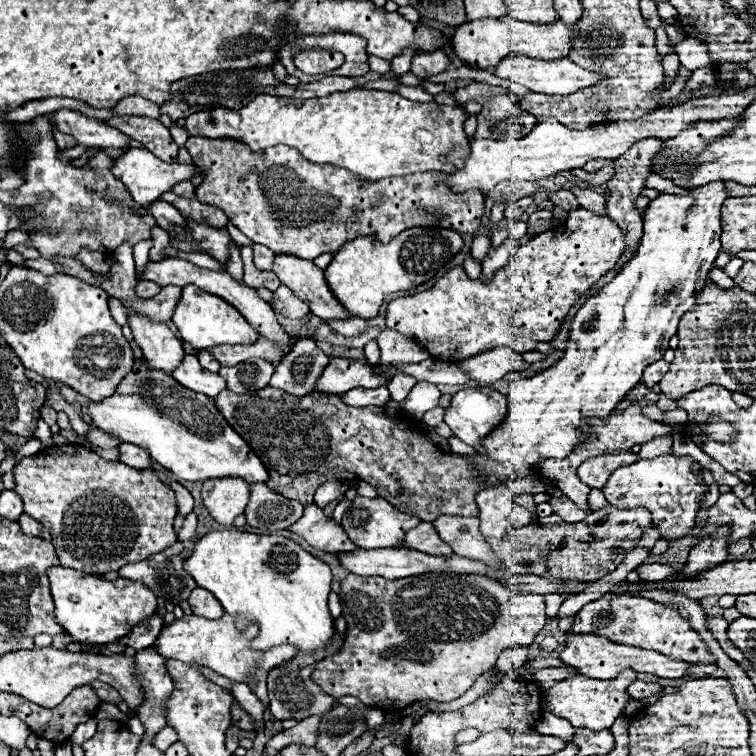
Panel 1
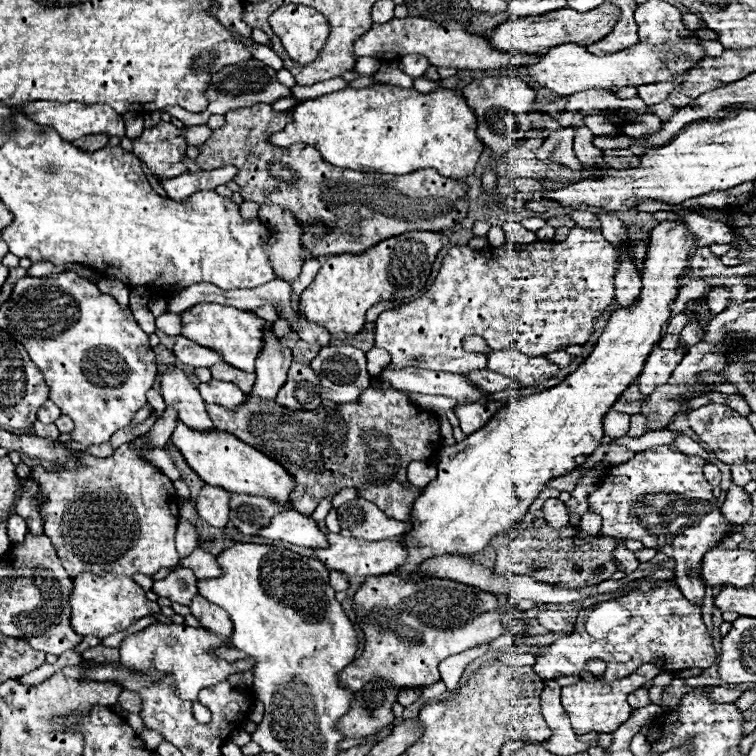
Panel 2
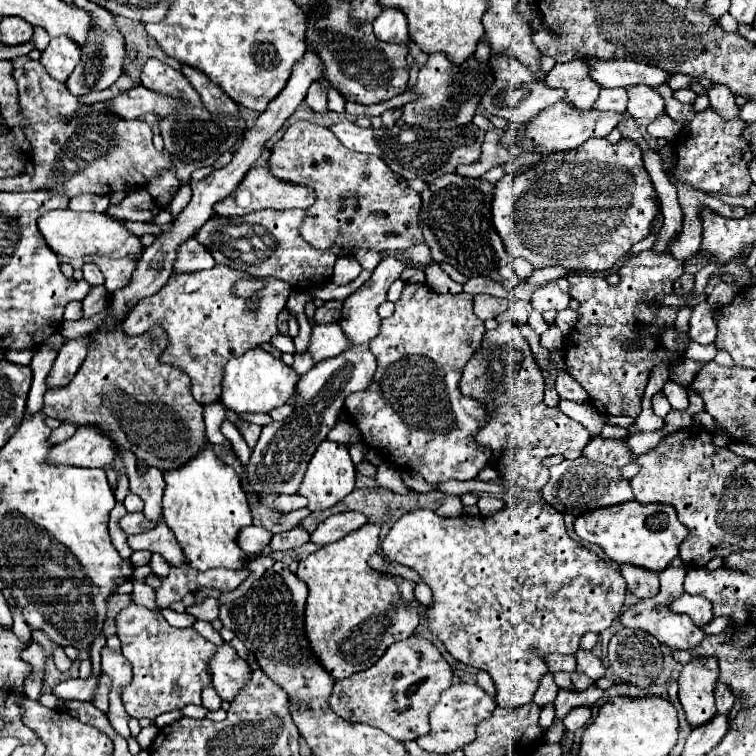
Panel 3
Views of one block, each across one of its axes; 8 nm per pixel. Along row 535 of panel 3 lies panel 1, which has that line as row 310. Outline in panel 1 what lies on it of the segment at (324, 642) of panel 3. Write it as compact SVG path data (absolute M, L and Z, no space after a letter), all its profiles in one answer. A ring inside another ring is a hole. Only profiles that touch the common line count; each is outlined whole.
M436 226L408 228L388 244L382 244L374 236L358 236L340 246L324 274L334 296L344 304L344 308L354 316L368 320L378 314L388 294L410 290L430 280L462 248L464 240L456 230Z

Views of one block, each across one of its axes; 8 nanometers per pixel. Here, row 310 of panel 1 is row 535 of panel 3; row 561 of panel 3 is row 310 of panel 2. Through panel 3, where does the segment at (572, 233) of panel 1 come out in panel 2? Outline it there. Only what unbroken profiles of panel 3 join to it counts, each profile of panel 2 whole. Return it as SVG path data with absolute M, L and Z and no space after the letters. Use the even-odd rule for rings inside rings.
M580 226L570 228L568 238L562 242L506 242L500 248L490 246L482 252L474 252L468 246L454 246L448 250L442 268L426 294L378 316L374 344L390 352L390 364L394 368L414 366L452 374L466 374L470 370L486 368L488 354L468 352L462 348L464 336L470 334L484 338L490 350L516 348L526 356L544 356L548 352L564 350L572 344L584 344L594 332L594 320L614 300L616 260L616 248L604 240L600 230L588 230Z

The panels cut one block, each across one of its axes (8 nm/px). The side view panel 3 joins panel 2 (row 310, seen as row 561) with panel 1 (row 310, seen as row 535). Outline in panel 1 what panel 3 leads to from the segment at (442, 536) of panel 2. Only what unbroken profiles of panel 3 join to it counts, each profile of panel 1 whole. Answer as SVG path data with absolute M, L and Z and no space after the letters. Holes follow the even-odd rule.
M712 182L700 188L690 188L686 196L662 192L650 200L644 210L644 236L636 248L636 254L622 266L616 278L604 284L594 296L578 308L570 318L570 332L564 356L550 368L510 382L508 414L504 424L484 440L486 454L474 454L484 484L504 484L508 478L526 478L536 472L540 458L564 458L580 440L588 434L588 416L606 416L616 404L642 380L644 366L652 360L660 360L668 350L668 340L676 334L678 322L688 312L700 288L706 284L706 276L720 254L722 234L721 207L728 198L724 182Z

